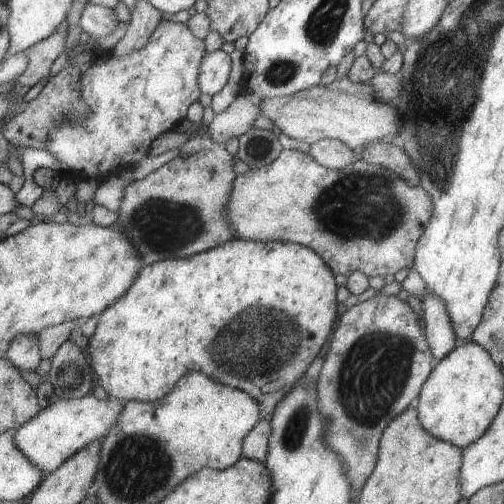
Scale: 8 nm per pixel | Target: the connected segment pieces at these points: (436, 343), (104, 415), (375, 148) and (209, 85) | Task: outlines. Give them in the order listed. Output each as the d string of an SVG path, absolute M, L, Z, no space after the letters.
M426 293L423 298L426 338L436 361L442 360L458 345L448 309L437 294Z
M93 394L81 399L58 400L27 425L19 428L16 442L20 450L36 463L46 475L60 470L67 460L75 457L85 446L105 438L122 416L122 401L114 398L99 400Z
M374 141L363 150L360 158L395 172L406 179L410 186L417 187L420 184L420 175L406 151L393 142Z
M218 49L206 53L201 60L199 87L201 92L214 96L229 81L232 70L231 55Z

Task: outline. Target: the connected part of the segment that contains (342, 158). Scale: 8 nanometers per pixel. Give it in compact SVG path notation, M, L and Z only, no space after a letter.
M322 139L311 145L310 153L319 165L340 170L349 167L359 158L354 149L349 149L341 140Z

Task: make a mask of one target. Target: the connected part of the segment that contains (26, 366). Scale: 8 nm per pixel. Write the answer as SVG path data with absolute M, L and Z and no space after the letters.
M37 334L20 335L7 352L7 358L19 369L38 372L45 359L41 347L41 337Z

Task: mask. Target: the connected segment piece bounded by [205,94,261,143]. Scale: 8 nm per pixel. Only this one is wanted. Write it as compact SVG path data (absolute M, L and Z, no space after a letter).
M254 96L245 97L236 97L226 110L215 113L214 120L205 128L214 142L226 143L231 138L240 138L253 127L261 114L259 102Z

